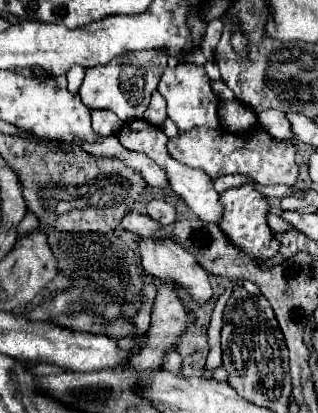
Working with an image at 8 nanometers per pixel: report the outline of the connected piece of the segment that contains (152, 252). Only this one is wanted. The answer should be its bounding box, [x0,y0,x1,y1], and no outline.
[138,238,212,304]

